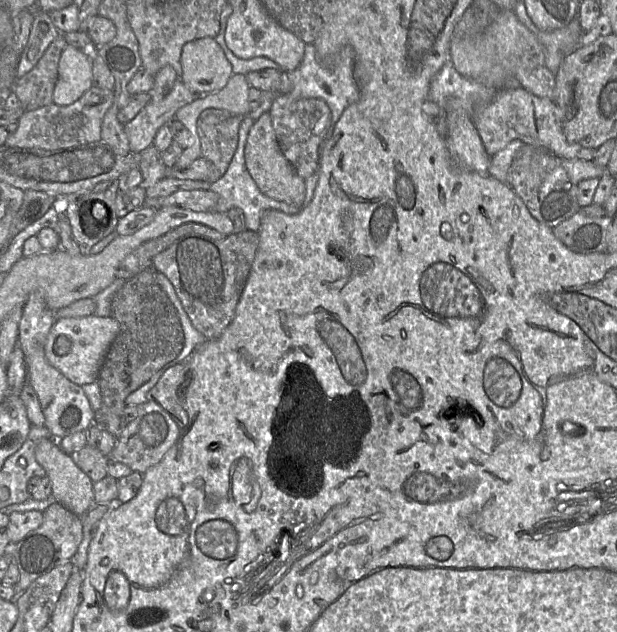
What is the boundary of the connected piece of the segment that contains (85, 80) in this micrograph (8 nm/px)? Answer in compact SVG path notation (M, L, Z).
M66 45L59 60L53 104L70 105L92 86L92 53Z

